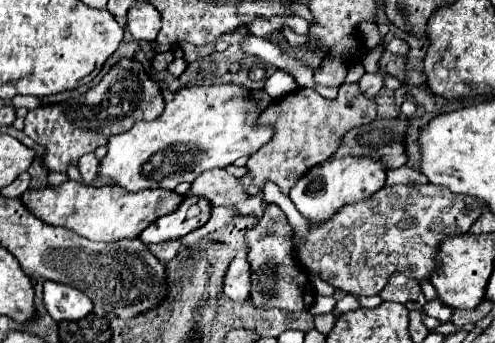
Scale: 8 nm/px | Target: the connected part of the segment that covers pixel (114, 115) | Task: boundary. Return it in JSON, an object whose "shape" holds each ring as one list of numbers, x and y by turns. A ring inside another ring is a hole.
{"shape":[[121,59,115,63,109,73,87,93,67,99,65,103,43,105,31,109,25,117,25,133,47,149,45,165,53,171,65,173,69,163,77,163,81,155,95,151,99,145,107,143,109,135,127,131,135,121,153,121,165,109,165,99,161,95,159,83,155,83,145,71,143,65,135,59]]}

